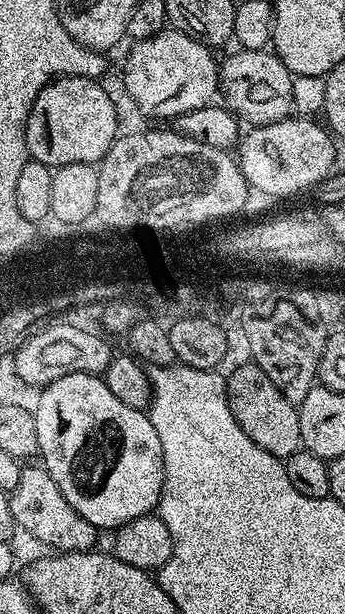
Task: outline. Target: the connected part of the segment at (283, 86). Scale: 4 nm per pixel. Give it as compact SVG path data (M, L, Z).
M238 48L219 65L219 89L225 98L224 104L242 122L249 121L250 126L270 125L282 121L294 112L292 101L292 83L294 76L281 62L280 57L265 49Z

